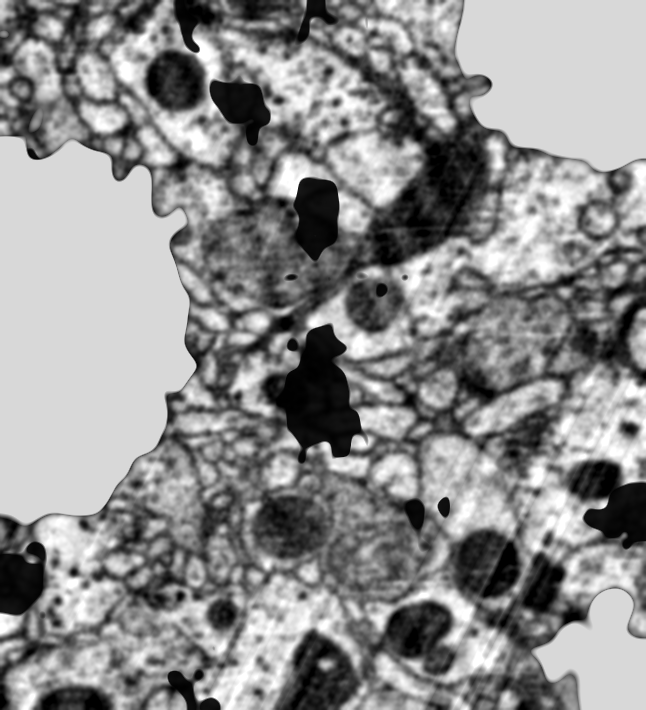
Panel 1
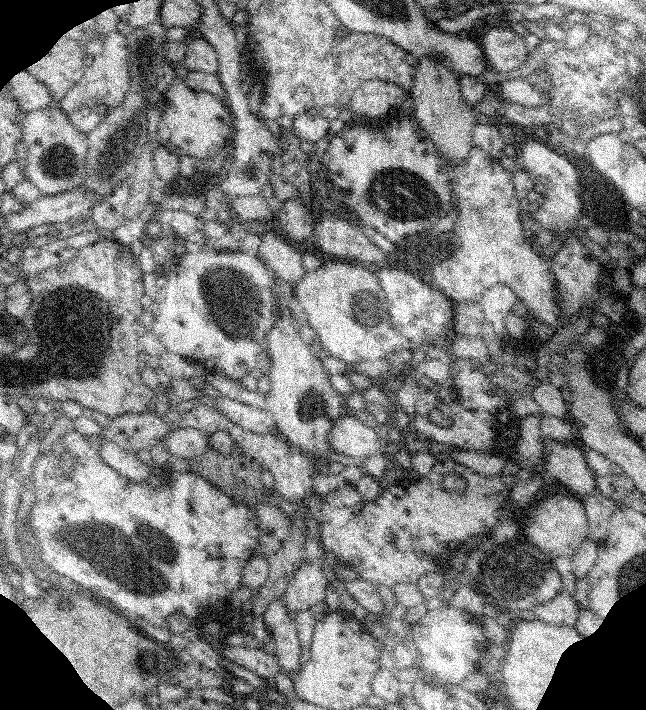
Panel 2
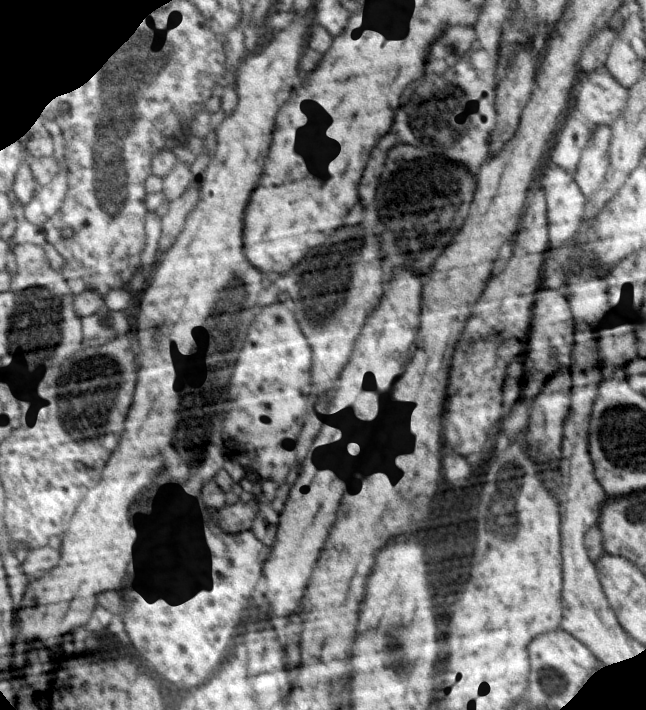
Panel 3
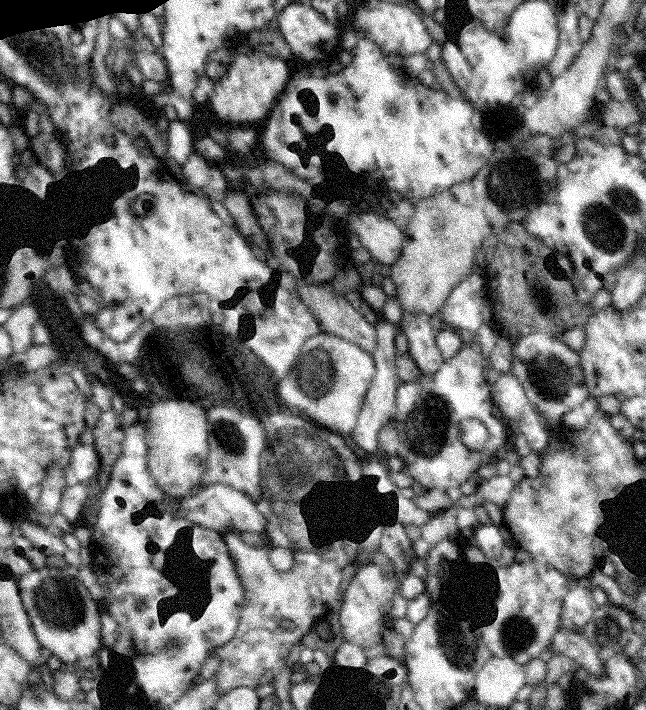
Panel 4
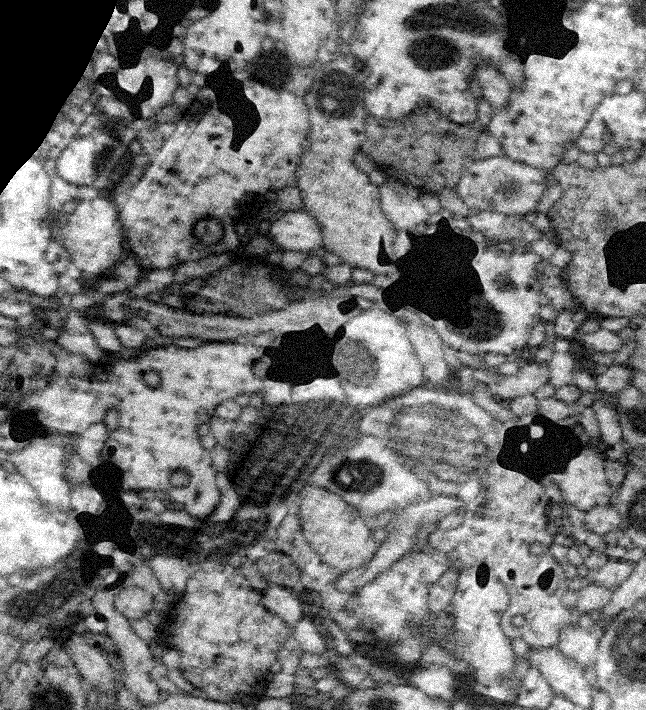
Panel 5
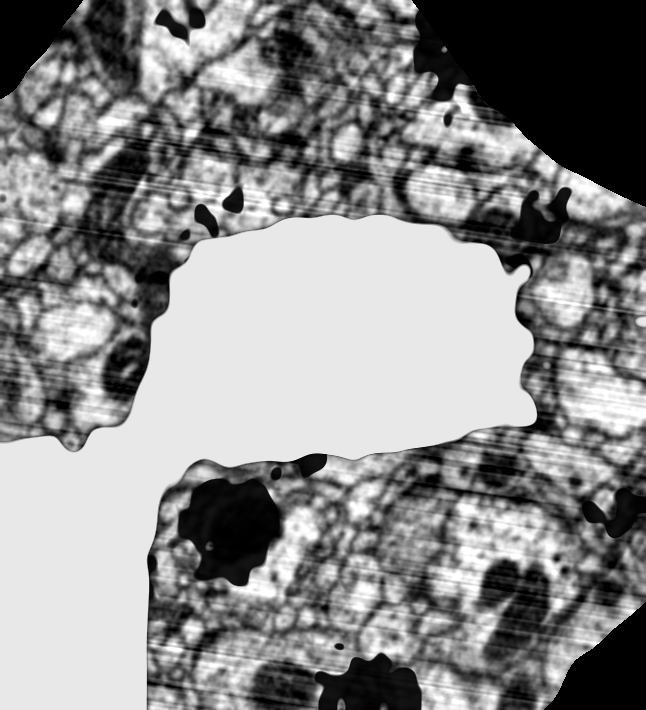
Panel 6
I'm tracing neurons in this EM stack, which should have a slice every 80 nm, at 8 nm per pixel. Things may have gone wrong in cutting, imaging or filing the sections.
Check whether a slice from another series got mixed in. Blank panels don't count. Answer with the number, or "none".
3

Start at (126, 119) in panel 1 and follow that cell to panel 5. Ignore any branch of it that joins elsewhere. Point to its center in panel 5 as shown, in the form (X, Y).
(580, 644)

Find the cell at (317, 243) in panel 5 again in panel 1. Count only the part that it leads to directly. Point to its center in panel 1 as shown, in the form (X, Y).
(506, 411)

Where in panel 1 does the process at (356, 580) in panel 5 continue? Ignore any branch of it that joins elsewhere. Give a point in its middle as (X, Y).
(295, 176)

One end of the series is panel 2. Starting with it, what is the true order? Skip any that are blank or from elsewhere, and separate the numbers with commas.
2, 6, 5, 4, 1

